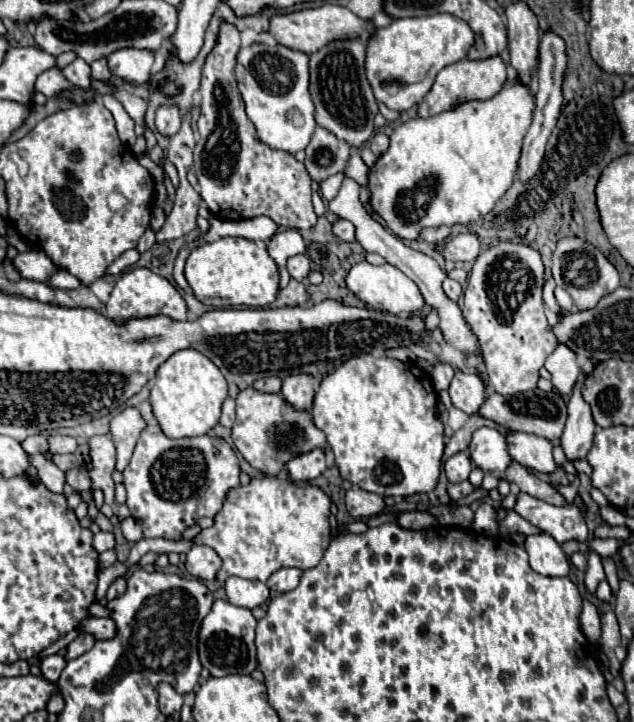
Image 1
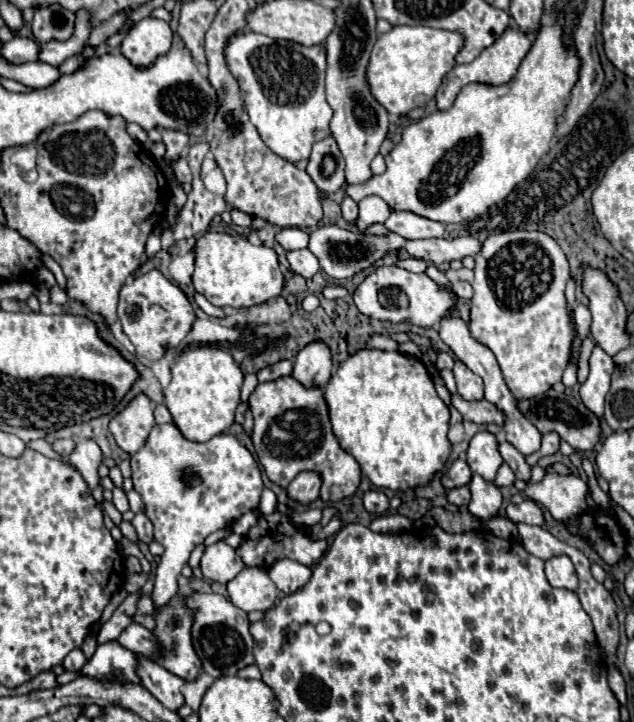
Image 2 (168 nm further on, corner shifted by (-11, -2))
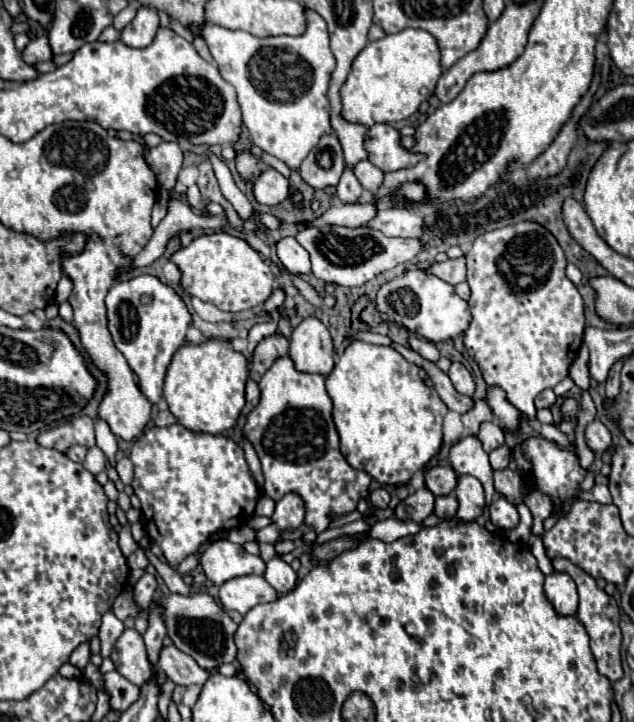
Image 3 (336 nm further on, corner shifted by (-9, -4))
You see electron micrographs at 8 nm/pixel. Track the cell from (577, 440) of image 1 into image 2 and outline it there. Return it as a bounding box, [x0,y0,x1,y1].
[580,345,614,417]

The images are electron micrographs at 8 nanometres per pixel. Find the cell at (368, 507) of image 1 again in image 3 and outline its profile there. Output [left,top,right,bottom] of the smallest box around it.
[370,489,390,509]

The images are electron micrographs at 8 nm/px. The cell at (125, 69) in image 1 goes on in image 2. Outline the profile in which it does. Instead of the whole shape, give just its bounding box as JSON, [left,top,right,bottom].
[120,17,172,67]

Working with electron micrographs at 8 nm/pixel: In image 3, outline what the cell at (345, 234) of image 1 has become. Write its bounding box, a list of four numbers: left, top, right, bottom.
[338,169,370,203]

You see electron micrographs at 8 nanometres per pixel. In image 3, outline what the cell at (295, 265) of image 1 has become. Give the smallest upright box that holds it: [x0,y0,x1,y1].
[276,239,310,275]

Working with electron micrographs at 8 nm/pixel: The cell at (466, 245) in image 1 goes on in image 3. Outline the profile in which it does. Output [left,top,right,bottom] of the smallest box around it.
[296,225,424,287]

